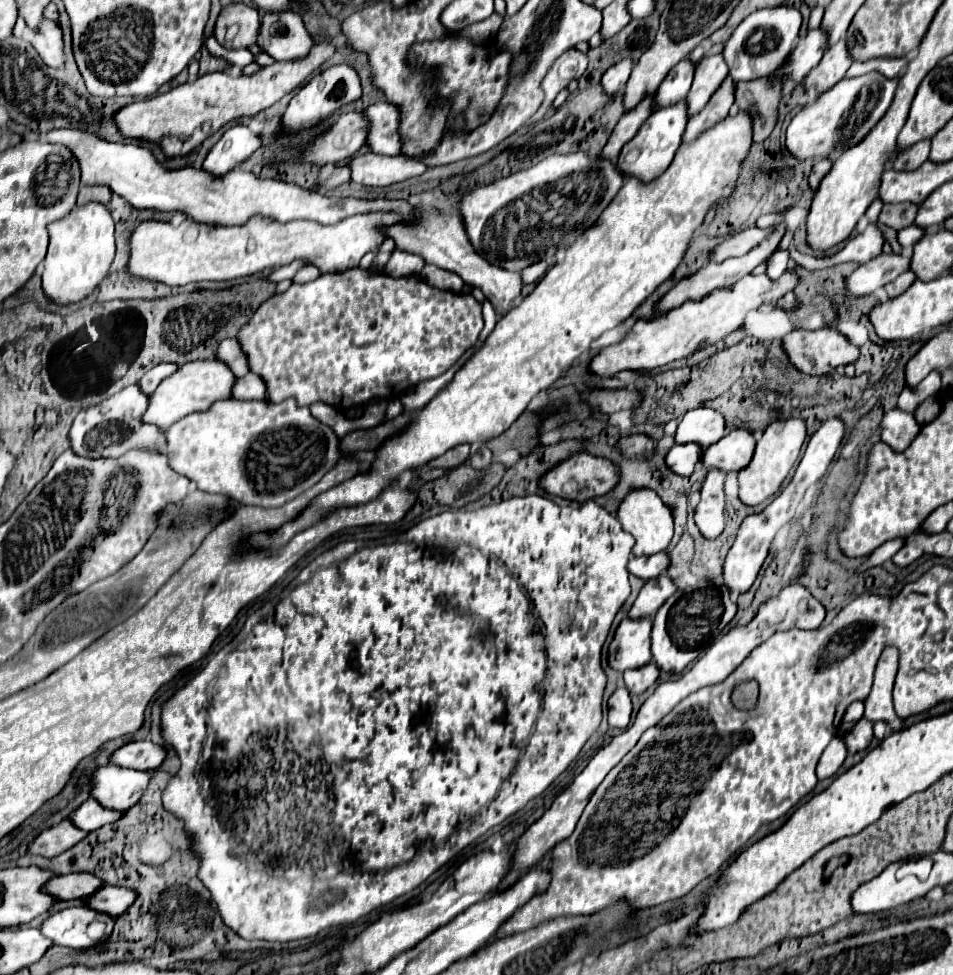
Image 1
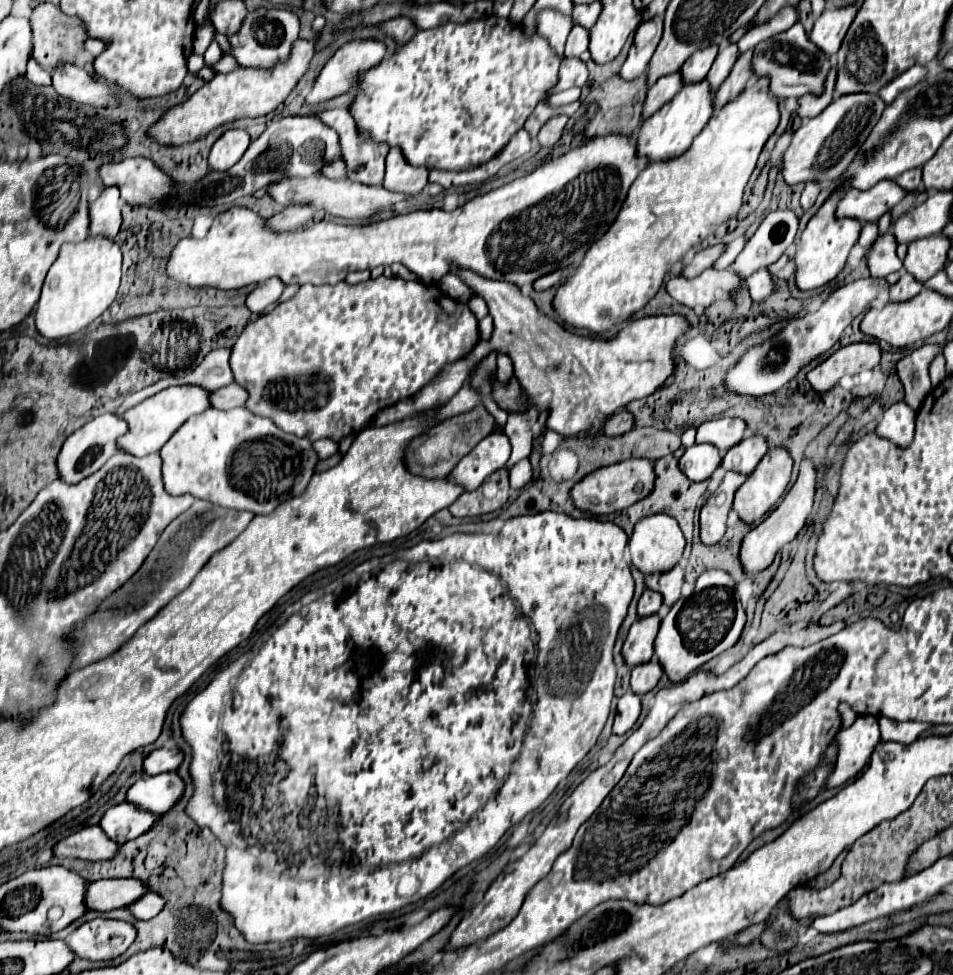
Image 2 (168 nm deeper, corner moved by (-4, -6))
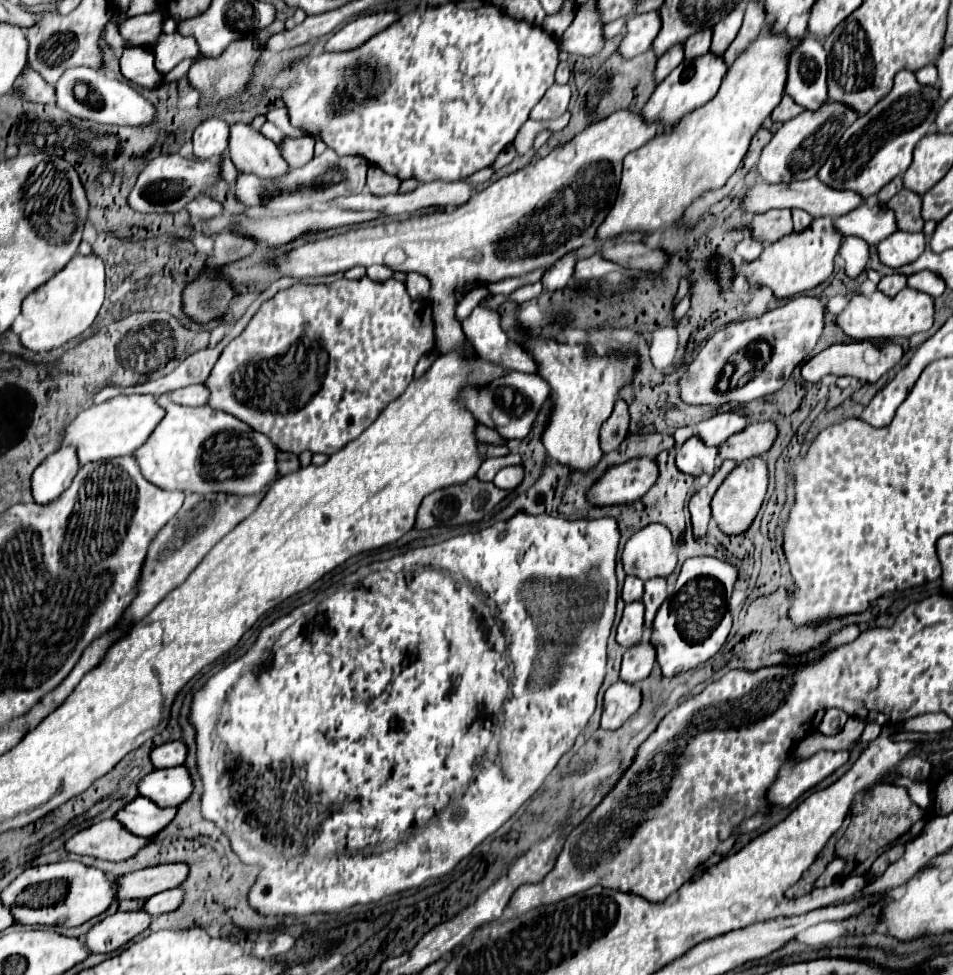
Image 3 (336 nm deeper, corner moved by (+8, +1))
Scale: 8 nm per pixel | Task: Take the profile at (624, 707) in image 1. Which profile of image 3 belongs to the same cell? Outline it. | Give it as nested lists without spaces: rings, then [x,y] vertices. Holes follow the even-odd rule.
[[[624,681],[614,683],[604,693],[604,711],[602,711],[602,729],[618,729],[630,715],[638,711],[642,703],[642,691],[638,685]]]

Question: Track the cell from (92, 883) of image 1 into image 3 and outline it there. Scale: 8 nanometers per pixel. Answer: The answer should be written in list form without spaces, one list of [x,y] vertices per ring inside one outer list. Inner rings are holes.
[[[168,863],[134,871],[118,877],[118,899],[150,899],[150,895],[182,885],[186,877],[186,863]]]

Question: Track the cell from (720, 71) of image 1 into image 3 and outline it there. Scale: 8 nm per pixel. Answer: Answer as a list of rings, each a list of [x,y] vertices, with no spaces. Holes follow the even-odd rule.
[[[738,7],[738,11],[730,11],[730,15],[726,15],[726,19],[722,19],[714,25],[714,37],[712,37],[710,51],[718,53],[718,55],[722,55],[726,51],[726,47],[734,41],[734,37],[740,31],[742,17],[744,17],[744,9]]]

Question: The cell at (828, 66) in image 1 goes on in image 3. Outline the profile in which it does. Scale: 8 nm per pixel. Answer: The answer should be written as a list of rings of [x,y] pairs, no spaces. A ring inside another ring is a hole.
[[[784,95],[782,97],[782,101],[780,101],[780,105],[772,111],[772,115],[770,115],[770,119],[772,121],[780,121],[780,123],[784,123],[784,121],[790,121],[790,119],[794,119],[796,115],[800,115],[804,109],[802,107],[798,107],[788,95]]]

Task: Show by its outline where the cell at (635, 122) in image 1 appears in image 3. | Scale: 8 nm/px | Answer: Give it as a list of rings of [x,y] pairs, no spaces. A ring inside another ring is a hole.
[[[680,43],[680,47],[672,47],[670,51],[666,51],[660,59],[658,59],[658,67],[656,67],[656,81],[664,81],[672,69],[676,69],[682,61],[684,61],[684,51],[682,51],[684,43]]]

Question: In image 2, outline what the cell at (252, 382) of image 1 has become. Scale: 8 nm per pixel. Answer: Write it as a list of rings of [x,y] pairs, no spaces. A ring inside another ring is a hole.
[[[232,382],[230,386],[224,386],[224,388],[218,388],[210,394],[210,402],[214,408],[218,410],[232,410],[232,408],[238,408],[238,406],[244,406],[246,404],[246,388],[244,386],[238,386],[236,382]]]

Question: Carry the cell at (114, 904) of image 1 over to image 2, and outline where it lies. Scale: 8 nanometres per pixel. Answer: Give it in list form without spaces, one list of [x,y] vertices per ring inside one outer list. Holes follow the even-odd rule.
[[[146,892],[142,898],[138,898],[138,902],[134,902],[134,906],[128,906],[126,910],[138,920],[148,920],[154,918],[162,908],[164,908],[164,898],[158,896],[156,892]]]

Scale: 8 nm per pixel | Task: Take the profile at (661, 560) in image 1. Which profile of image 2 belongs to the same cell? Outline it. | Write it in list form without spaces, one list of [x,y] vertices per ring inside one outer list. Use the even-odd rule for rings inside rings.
[[[678,564],[670,570],[666,570],[666,574],[648,574],[644,578],[644,584],[646,584],[646,588],[660,592],[664,598],[664,606],[670,608],[680,598],[682,580],[684,580],[684,570]]]

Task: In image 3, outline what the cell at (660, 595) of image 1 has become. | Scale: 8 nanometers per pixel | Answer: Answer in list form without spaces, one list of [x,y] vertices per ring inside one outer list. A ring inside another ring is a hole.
[[[626,577],[624,587],[622,587],[622,599],[624,599],[624,603],[640,601],[642,595],[644,595],[644,581],[634,579],[634,577]]]

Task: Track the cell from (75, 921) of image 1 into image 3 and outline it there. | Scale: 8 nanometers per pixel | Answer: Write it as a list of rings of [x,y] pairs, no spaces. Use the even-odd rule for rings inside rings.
[[[128,911],[114,913],[104,917],[98,925],[86,935],[86,947],[92,953],[112,953],[132,941],[136,935],[142,935],[152,923],[152,915],[146,911]]]

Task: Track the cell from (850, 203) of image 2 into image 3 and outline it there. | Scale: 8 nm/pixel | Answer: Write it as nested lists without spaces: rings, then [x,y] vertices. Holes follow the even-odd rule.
[[[758,179],[742,197],[742,209],[744,215],[748,219],[752,219],[754,215],[762,215],[770,209],[804,209],[808,211],[812,217],[832,217],[838,219],[846,213],[850,213],[852,209],[856,209],[862,203],[862,197],[858,193],[852,191],[834,191],[830,187],[826,187],[820,179],[806,179],[802,183],[794,181],[794,183],[778,183],[778,185],[770,185],[764,183],[762,179]]]

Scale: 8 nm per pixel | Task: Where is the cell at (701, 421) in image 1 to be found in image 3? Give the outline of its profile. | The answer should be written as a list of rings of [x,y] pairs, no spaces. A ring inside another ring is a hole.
[[[718,413],[702,423],[698,423],[698,435],[706,445],[722,445],[730,435],[742,431],[748,425],[748,419],[738,413]]]

